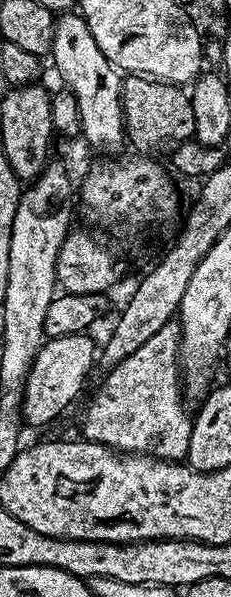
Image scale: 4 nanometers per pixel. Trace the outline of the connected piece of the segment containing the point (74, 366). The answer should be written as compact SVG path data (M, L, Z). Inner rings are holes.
M71 333L70 335L62 335L61 337L53 337L51 339L45 340L44 344L41 345L40 350L38 351L38 355L34 359L34 363L32 364L32 369L28 373L28 385L24 388L24 411L23 414L26 418L27 424L31 425L48 425L52 420L55 419L56 416L59 415L60 412L63 411L64 408L67 407L68 404L71 403L72 400L75 399L76 396L80 393L80 388L84 385L84 380L88 377L88 372L91 371L92 365L94 369L94 362L98 357L98 345L95 345L94 342L91 341L91 336L88 333Z

